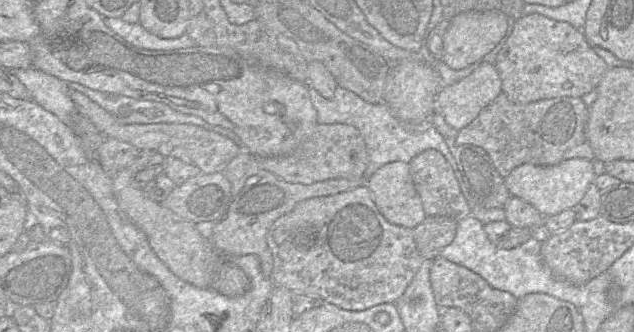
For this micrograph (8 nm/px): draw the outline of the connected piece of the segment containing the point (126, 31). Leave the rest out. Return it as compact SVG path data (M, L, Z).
M103 17L105 24L132 45L149 50L176 50L197 46L187 34L180 37L160 38L147 31L140 22L128 23L122 18Z

